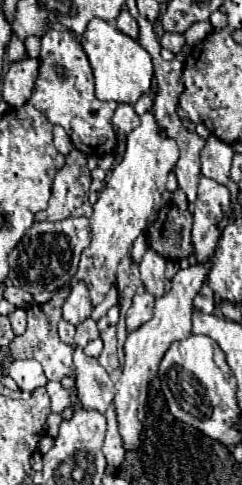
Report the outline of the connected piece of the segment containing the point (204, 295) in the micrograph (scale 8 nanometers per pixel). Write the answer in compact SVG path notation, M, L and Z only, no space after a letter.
M206 283L200 287L198 295L194 297L194 307L198 307L204 313L214 313L214 293Z

